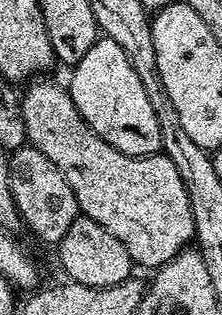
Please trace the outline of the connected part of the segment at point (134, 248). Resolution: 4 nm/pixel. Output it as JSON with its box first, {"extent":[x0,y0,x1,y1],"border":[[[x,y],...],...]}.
{"extent":[21,80,194,268],"border":[[[46,80],[31,81],[25,87],[26,94],[24,90],[21,95],[26,140],[29,145],[44,152],[44,156],[48,156],[56,168],[60,168],[64,180],[68,180],[76,196],[79,211],[85,217],[96,220],[96,224],[108,228],[108,232],[112,232],[112,236],[116,236],[116,240],[128,248],[131,263],[138,265],[139,262],[142,266],[157,268],[187,249],[194,238],[194,221],[192,208],[188,204],[188,192],[184,188],[184,180],[180,180],[180,172],[176,172],[176,164],[172,164],[172,160],[161,152],[148,156],[128,156],[112,148],[112,144],[104,141],[82,119],[65,85],[42,81]]]}

